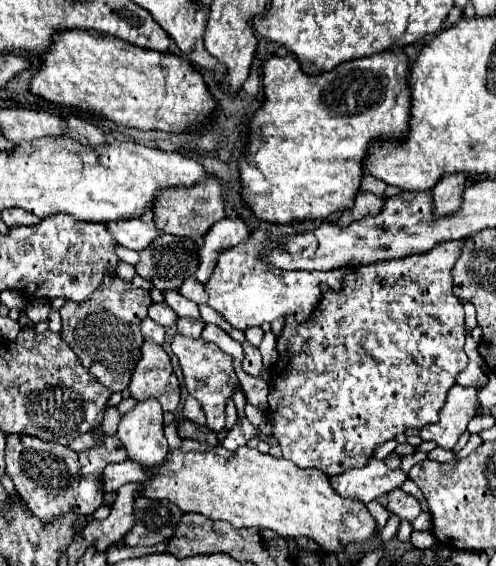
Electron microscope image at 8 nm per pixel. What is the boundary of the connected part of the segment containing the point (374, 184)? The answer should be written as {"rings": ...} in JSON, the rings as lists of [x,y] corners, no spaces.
{"rings":[[[363,174],[363,182],[361,182],[363,190],[369,190],[373,194],[379,194],[379,198],[385,198],[385,186],[387,186],[385,182],[381,182],[369,174]]]}

